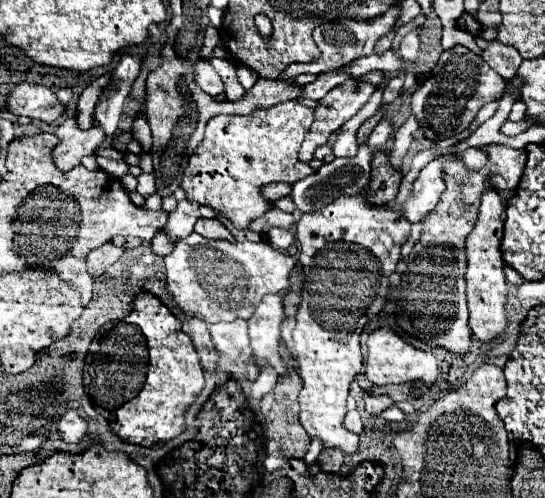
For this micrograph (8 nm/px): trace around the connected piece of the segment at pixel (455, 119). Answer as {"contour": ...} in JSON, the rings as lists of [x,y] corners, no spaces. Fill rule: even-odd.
{"contour":[[[463,46],[443,50],[437,66],[427,74],[423,84],[411,96],[411,110],[429,140],[455,138],[469,128],[481,106],[501,98],[505,80],[491,70],[483,58]],[[475,90],[475,92],[473,92]]]}

